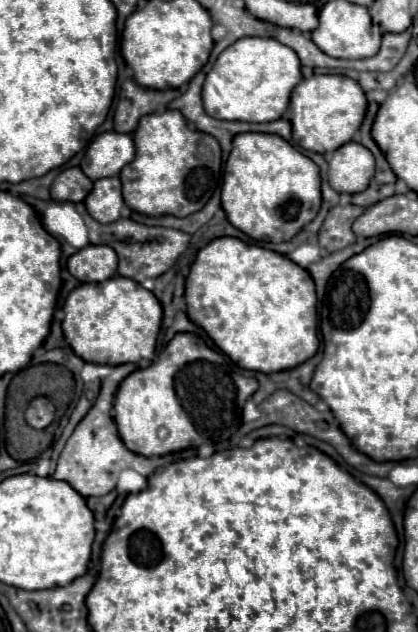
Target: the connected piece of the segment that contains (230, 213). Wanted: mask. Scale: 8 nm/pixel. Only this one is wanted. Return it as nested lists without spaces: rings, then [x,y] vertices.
[[[239,133],[225,163],[221,207],[233,227],[259,243],[283,243],[315,219],[321,207],[319,167],[271,133]]]

